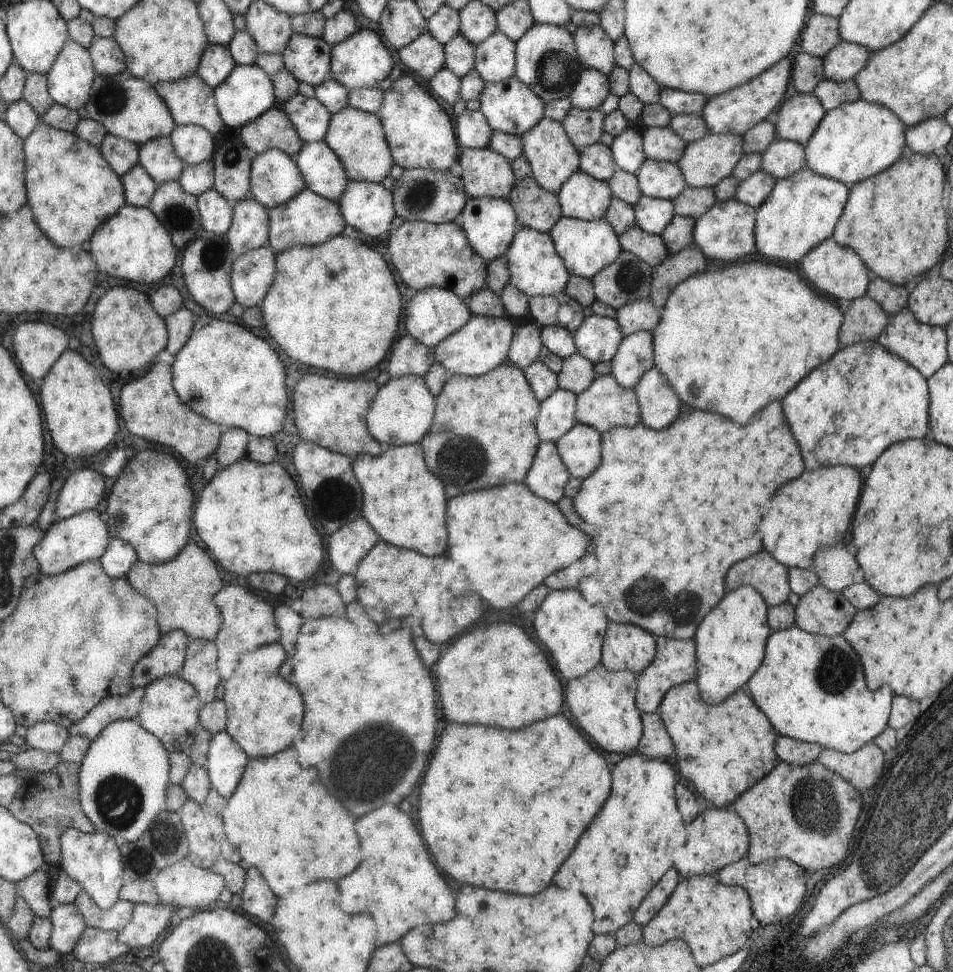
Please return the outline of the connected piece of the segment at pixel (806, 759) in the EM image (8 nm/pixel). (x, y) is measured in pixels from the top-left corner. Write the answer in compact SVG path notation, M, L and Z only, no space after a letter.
M780 735L775 743L775 752L780 761L791 765L804 766L816 762L824 751L823 746L816 743L805 743Z

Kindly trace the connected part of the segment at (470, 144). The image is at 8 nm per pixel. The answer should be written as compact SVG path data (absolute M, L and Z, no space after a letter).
M465 108L455 119L456 136L461 145L471 149L487 147L493 130L483 112Z

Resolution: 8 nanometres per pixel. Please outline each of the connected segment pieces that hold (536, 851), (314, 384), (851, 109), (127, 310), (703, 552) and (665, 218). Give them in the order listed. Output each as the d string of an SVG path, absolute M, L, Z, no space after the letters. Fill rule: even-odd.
M560 713L542 720L540 724L532 724L532 728L522 730L502 730L488 726L464 726L464 724L448 724L444 728L444 736L440 736L440 748L436 748L436 756L432 756L432 764L428 764L428 772L424 772L424 780L418 788L418 824L420 832L424 832L424 840L428 840L428 848L432 848L432 856L436 856L436 864L444 868L444 874L454 878L460 884L474 884L482 888L514 892L514 894L538 894L550 882L556 870L564 864L564 860L576 848L582 832L594 820L602 804L610 794L610 768L602 754L582 738L582 734L570 726L570 722Z
M306 374L292 394L295 428L302 441L332 449L354 458L358 455L382 455L389 444L377 441L367 427L367 412L379 392L378 384L372 380L336 378L326 374Z
M863 98L827 111L806 148L807 167L822 176L839 180L848 188L894 164L908 152L906 122L895 112Z
M128 286L111 287L98 300L92 320L92 338L100 361L108 370L118 374L124 370L140 370L148 366L160 350L165 350L169 332L150 301L140 290Z
M772 402L772 404L768 404L768 408L764 408L764 412L760 412L760 416L756 416L756 420L752 420L752 424L746 424L746 426L738 426L738 424L736 424L736 422L732 422L732 420L728 420L728 418L724 418L724 416L720 416L720 414L712 414L712 412L702 412L702 410L694 410L694 412L690 412L690 414L684 414L684 416L680 416L680 420L676 420L676 424L672 424L672 428L664 428L664 430L652 430L652 428L648 428L648 426L644 426L644 424L640 424L640 423L638 423L638 424L636 424L636 426L633 426L633 427L625 427L625 426L621 426L621 427L614 427L614 428L611 428L611 430L610 430L610 431L606 431L606 432L603 432L603 433L602 433L602 437L603 437L603 440L602 440L602 462L601 462L601 463L600 463L600 464L599 464L599 468L600 468L600 472L596 472L596 471L594 471L594 474L591 474L591 475L590 475L590 476L588 476L588 478L585 478L585 479L584 479L584 480L583 480L583 482L582 482L582 484L581 484L581 488L580 488L580 490L578 490L578 493L577 493L577 496L578 496L578 498L576 498L576 500L575 500L575 502L578 502L578 504L576 504L576 510L578 510L578 514L580 514L580 516L582 516L582 518L584 518L584 520L586 520L586 522L592 522L592 524L596 524L596 526L598 526L598 536L600 536L600 540L594 540L594 546L596 546L596 550L594 550L594 554L596 554L596 558L598 558L598 572L596 572L596 574L592 574L592 576L589 576L589 577L587 577L587 578L584 578L584 579L582 579L582 580L580 580L580 582L578 582L578 586L576 586L576 588L578 588L578 590L579 590L579 591L580 591L580 592L582 592L582 594L583 594L583 597L584 597L584 598L585 598L585 599L586 599L586 601L587 601L587 602L588 602L588 603L589 603L589 604L592 604L592 605L598 605L598 603L600 603L600 604L602 604L602 606L603 606L603 607L604 607L604 608L603 608L603 611L604 611L604 613L605 613L605 615L607 615L607 616L606 616L606 617L608 617L608 618L609 618L609 620L610 620L610 622L615 622L615 623L624 623L624 624L640 624L640 626L639 626L639 627L640 627L640 628L643 628L643 629L647 629L647 631L648 631L648 632L651 632L651 633L653 633L653 634L654 634L654 635L655 635L655 636L656 636L656 637L657 637L657 638L659 638L659 637L672 637L672 638L677 638L677 639L692 639L692 638L693 638L693 636L694 636L694 635L695 635L695 632L696 632L696 631L697 631L697 628L698 628L698 626L699 626L699 624L700 624L700 622L702 622L702 618L704 618L704 616L706 616L706 614L708 614L708 610L710 610L710 608L712 608L712 609L713 609L713 608L714 608L714 606L716 606L716 604L718 604L718 603L719 603L719 600L720 600L720 599L722 599L722 598L723 598L723 596L724 596L724 595L725 595L725 594L726 594L726 592L727 592L727 591L728 591L728 590L726 590L726 588L724 588L724 576L726 576L726 572L728 572L728 568L730 568L730 566L732 566L732 564L734 564L734 562L740 562L740 560L744 560L744 558L748 558L748 556L752 556L752 554L756 554L756 552L760 552L760 550L762 550L762 540L760 540L760 536L750 536L750 534L748 534L748 524L746 524L746 510L748 510L748 506L750 506L750 504L752 504L752 502L750 502L750 500L758 500L758 502L768 502L768 500L770 500L770 498L772 498L772 494L774 494L774 492L776 492L776 488L778 488L778 486L782 486L782 484L784 484L784 482L788 482L788 480L794 480L794 478L798 478L798 476L800 476L800 474L802 474L802 472L804 472L804 462L802 462L802 456L800 456L800 448L798 448L798 444L796 444L796 440L794 440L794 436L792 436L792 432L790 432L790 428L788 428L788 422L786 422L786 416L784 416L784 412L782 412L782 404L780 404L780 402ZM758 476L760 476L760 480L762 480L762 476L770 476L770 482L768 482L768 484L772 484L772 488L770 488L770 486L764 486L764 488L762 488L762 490L760 490L760 492L758 492L758 490L756 490L756 492L752 492L752 490L748 490L748 488L750 488L750 486L748 486L748 484L744 484L744 482L746 482L746 480L748 480L748 478L758 478Z
M643 195L634 206L635 220L646 232L660 235L675 218L674 200Z

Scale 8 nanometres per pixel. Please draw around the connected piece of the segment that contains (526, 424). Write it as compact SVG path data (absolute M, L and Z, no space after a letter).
M499 364L482 376L452 374L442 387L442 392L435 397L435 404L431 430L418 444L422 447L423 457L430 472L442 480L448 498L474 490L523 482L542 440L535 427L542 402L535 395L523 369L516 365Z

